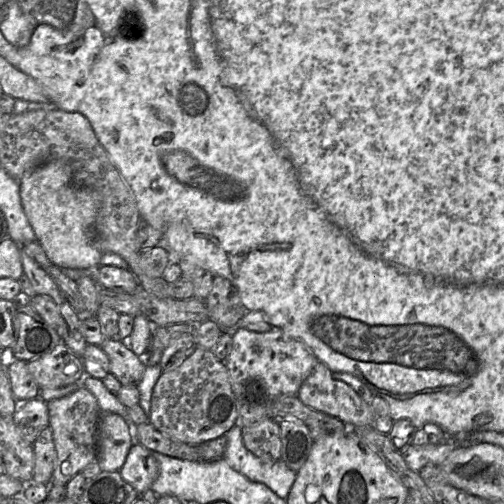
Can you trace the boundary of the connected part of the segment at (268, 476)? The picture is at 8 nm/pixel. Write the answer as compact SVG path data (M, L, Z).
M234 425L225 436L227 445L222 459L249 480L265 484L280 498L286 499L297 473L281 459L264 462L248 451L243 443L242 427L239 425Z

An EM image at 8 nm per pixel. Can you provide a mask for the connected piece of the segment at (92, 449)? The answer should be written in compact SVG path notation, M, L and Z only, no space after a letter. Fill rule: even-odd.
M84 386L65 397L47 402L47 407L56 449L56 464L50 485L66 486L73 476L97 462L98 426L102 412L95 396Z

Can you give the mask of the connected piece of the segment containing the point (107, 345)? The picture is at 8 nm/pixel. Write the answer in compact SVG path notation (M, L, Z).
M107 338L100 346L110 361L110 373L123 386L137 385L147 364L144 357L137 356L126 341Z

